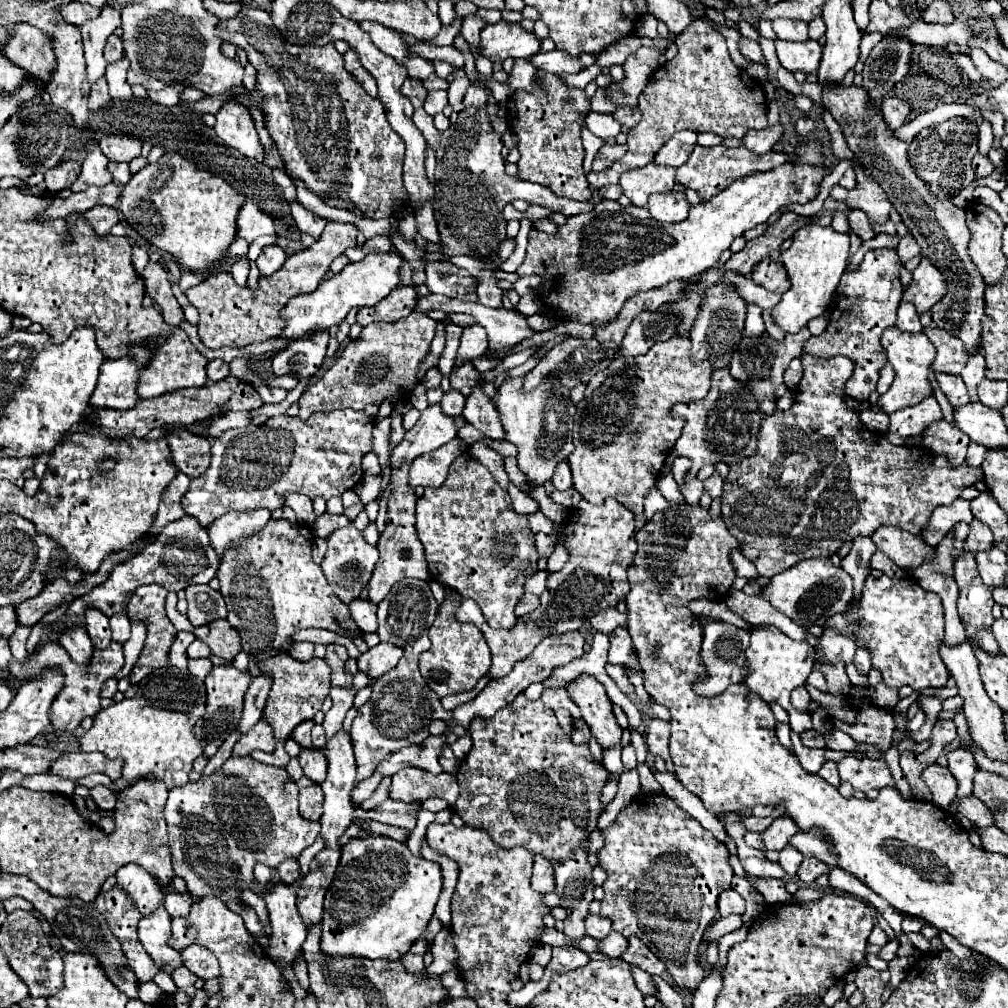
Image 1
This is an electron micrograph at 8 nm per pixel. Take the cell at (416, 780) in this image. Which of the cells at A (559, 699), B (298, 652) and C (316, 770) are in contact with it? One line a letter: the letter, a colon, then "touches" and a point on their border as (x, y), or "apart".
A: apart
B: apart
C: apart

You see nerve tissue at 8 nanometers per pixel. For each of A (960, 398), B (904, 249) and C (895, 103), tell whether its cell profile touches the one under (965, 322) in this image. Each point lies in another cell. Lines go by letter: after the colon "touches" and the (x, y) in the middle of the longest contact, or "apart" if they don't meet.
A: apart
B: touches (917, 243)
C: touches (884, 120)

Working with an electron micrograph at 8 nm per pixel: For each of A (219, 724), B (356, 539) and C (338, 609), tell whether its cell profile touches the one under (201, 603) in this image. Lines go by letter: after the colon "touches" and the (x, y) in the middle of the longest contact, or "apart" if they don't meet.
A: apart
B: apart
C: touches (225, 602)

